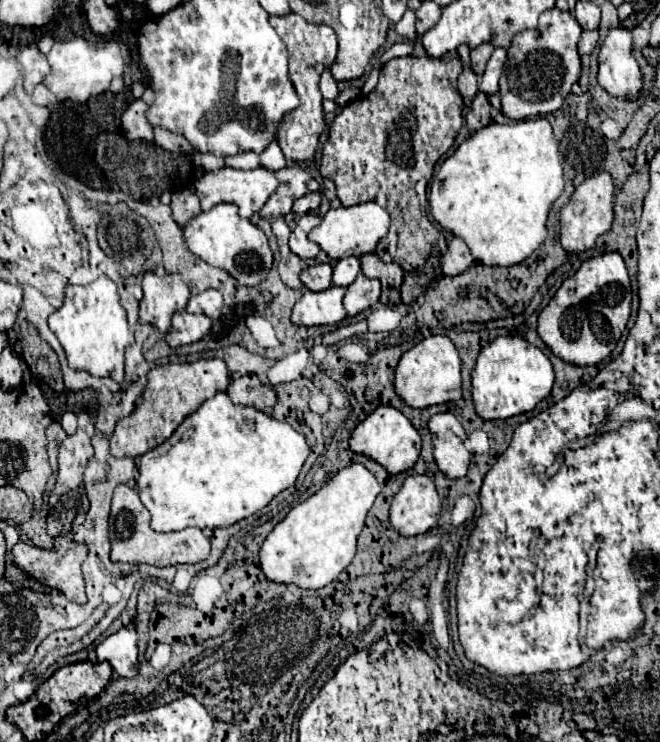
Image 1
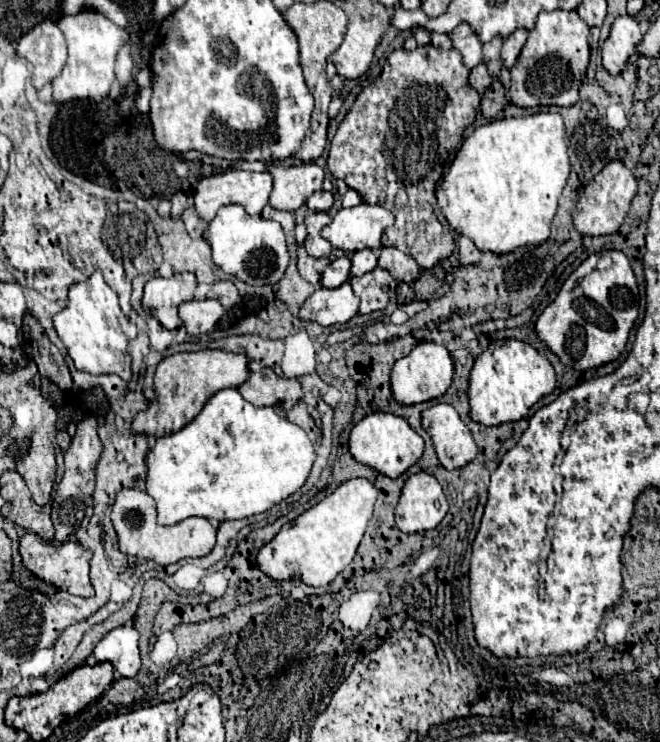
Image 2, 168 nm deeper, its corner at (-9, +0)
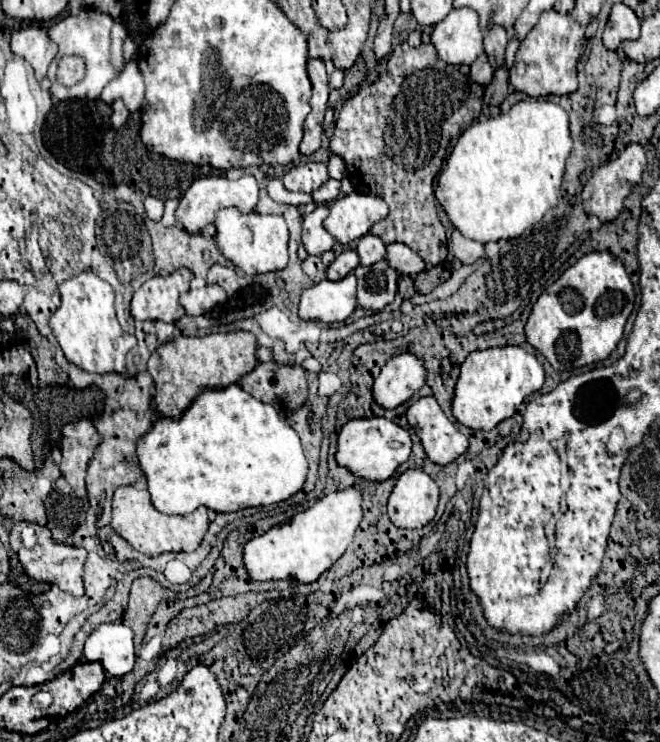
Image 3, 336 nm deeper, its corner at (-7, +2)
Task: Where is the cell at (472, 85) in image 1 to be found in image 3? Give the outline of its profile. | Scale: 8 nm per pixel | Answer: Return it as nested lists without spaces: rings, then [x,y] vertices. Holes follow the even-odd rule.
[[[486,54],[478,56],[478,58],[472,62],[472,66],[470,66],[470,78],[472,78],[476,84],[486,86],[486,84],[492,82],[492,76],[494,76],[494,70],[492,70],[492,66],[488,64]]]

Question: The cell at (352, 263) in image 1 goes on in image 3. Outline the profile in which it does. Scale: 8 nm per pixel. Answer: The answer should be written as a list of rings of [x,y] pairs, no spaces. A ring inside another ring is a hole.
[[[366,234],[364,238],[360,238],[356,250],[358,250],[362,266],[372,266],[372,264],[380,262],[380,258],[384,258],[384,254],[386,254],[384,242],[374,234]]]

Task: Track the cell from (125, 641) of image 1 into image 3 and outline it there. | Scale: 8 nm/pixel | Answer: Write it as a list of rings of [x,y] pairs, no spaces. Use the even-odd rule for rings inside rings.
[[[122,622],[100,624],[86,640],[84,656],[88,662],[100,662],[110,676],[124,676],[134,666],[132,630]]]

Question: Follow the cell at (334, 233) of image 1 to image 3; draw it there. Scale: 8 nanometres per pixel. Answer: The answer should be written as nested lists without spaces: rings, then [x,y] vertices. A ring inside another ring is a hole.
[[[346,194],[344,198],[338,198],[332,208],[330,216],[324,220],[324,228],[340,242],[350,244],[364,234],[370,232],[370,228],[384,220],[388,216],[388,206],[376,196],[364,196],[364,194]]]

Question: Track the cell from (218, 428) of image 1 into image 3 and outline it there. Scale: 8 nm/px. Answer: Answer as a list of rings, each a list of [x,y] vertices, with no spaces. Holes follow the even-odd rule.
[[[238,384],[220,390],[204,390],[180,420],[158,418],[138,442],[138,462],[148,478],[152,506],[162,514],[190,514],[198,506],[206,506],[214,512],[270,506],[296,494],[304,486],[308,474],[308,460],[292,426],[274,406],[252,398]]]

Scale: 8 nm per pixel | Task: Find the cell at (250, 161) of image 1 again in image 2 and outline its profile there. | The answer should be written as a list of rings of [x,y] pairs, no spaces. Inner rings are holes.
[[[274,162],[266,164],[268,172],[274,178],[270,206],[276,210],[298,210],[310,194],[322,190],[324,170],[316,162],[300,166],[282,166]]]

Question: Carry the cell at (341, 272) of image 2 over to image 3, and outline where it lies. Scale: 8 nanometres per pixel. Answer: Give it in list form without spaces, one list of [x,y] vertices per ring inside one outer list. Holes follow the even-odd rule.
[[[344,250],[340,256],[336,256],[336,260],[328,266],[326,270],[326,278],[328,280],[342,280],[344,276],[348,276],[354,268],[358,266],[358,254],[356,250]]]

